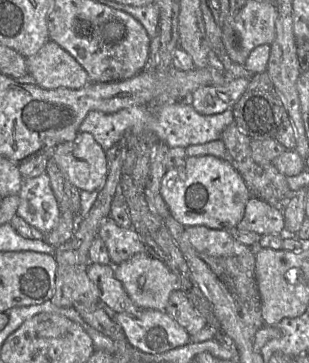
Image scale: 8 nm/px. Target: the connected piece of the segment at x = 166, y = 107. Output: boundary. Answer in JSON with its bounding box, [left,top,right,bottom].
[79,102,234,152]

